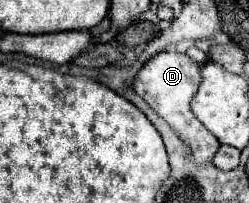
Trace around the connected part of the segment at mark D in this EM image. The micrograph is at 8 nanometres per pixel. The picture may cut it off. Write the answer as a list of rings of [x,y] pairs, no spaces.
[[[157,53],[151,57],[143,69],[139,71],[133,87],[137,95],[141,95],[165,121],[171,123],[171,127],[177,131],[177,135],[191,147],[197,163],[209,163],[215,153],[219,151],[219,139],[207,131],[205,125],[199,123],[199,119],[191,111],[191,99],[195,97],[201,83],[201,67],[185,53]]]

